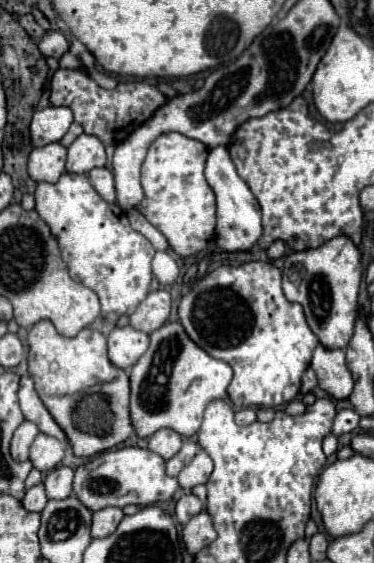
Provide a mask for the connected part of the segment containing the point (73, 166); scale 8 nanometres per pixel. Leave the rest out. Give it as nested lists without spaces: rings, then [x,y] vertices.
[[[81,134],[69,148],[67,148],[67,172],[87,174],[97,166],[105,166],[105,146],[97,136]]]

